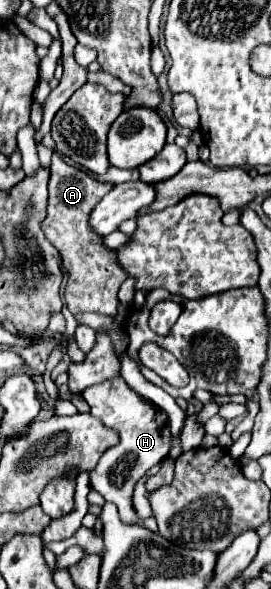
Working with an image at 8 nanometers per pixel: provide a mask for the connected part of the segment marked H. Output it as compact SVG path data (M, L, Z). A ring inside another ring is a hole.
M110 378L106 382L88 386L82 390L82 398L90 406L90 414L96 416L106 428L112 428L118 432L120 442L106 450L98 462L98 466L90 472L90 486L104 496L106 502L112 502L118 506L120 518L128 524L138 524L140 518L132 506L132 490L134 484L162 458L168 456L170 450L170 422L162 408L154 406L152 402L144 400L140 394L136 394L124 378Z

